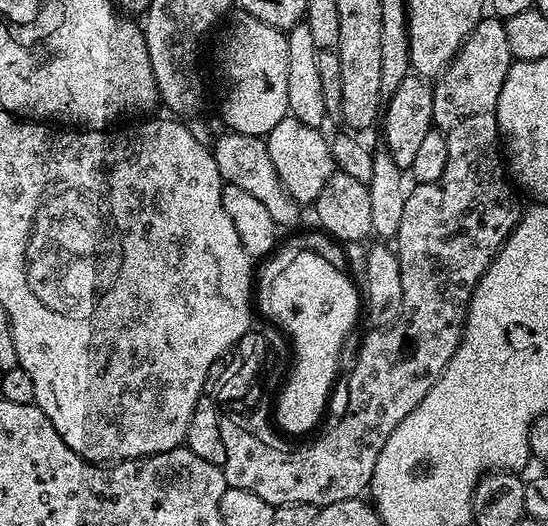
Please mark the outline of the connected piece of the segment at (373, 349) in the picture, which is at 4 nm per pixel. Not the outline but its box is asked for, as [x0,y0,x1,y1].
[221,17,522,509]

